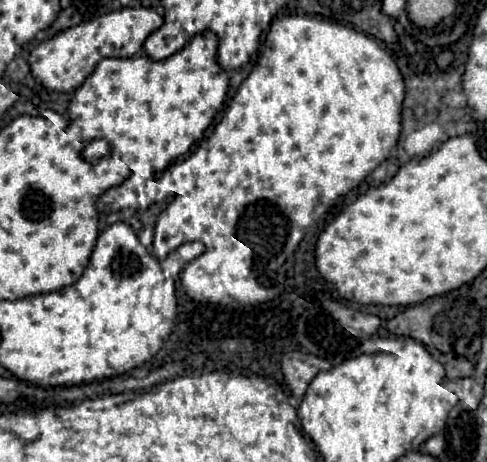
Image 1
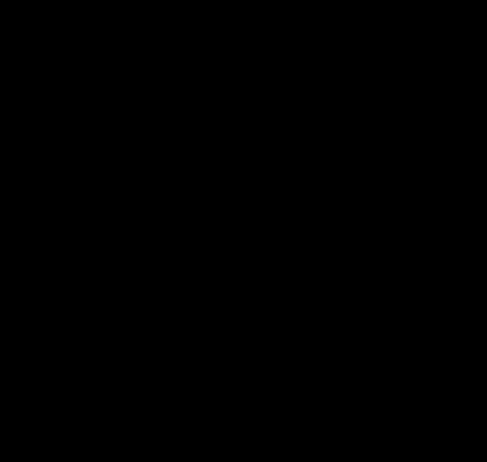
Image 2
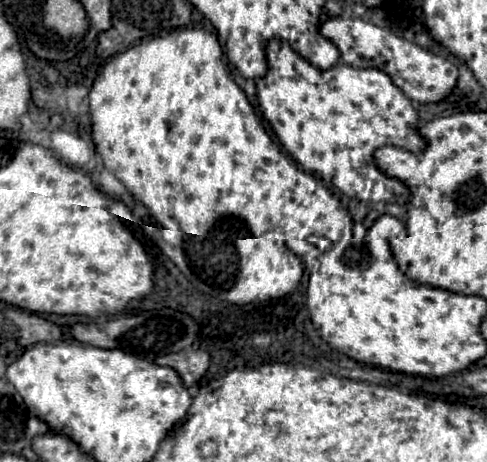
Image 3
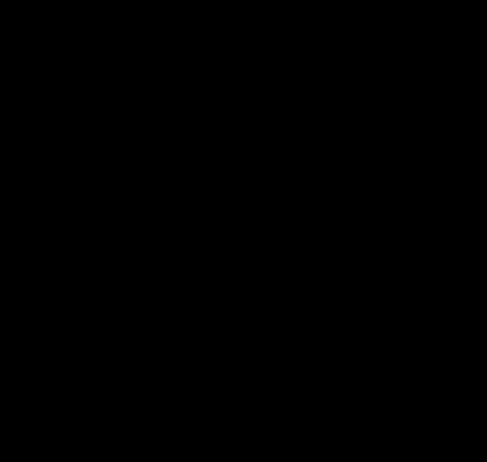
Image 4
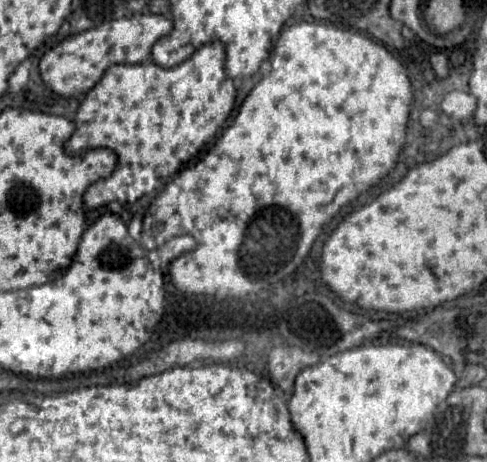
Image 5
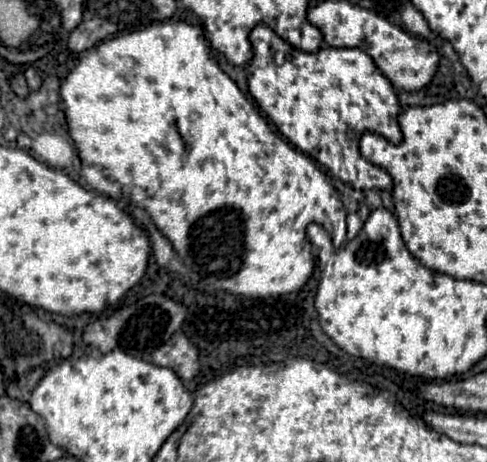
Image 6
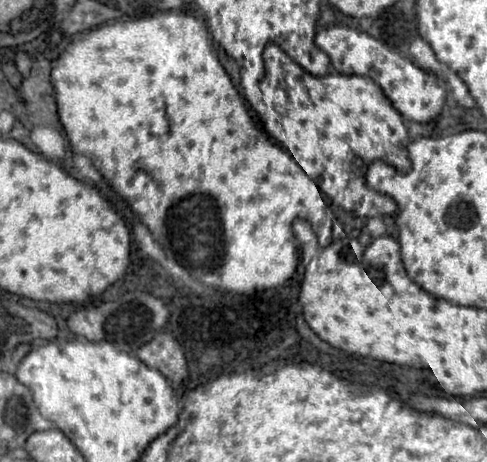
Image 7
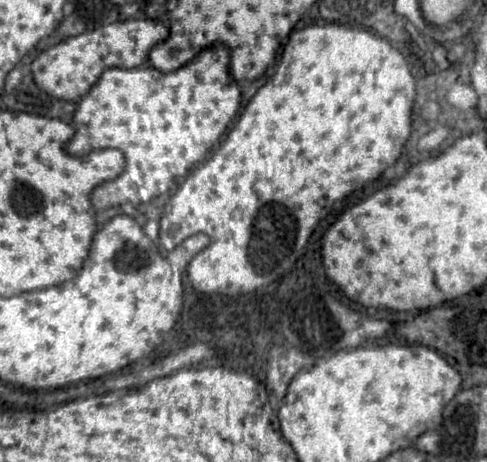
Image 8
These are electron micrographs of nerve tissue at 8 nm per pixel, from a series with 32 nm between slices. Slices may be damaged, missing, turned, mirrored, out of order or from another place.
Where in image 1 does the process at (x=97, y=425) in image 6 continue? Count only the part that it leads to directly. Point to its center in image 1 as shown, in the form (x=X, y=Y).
(x=381, y=406)

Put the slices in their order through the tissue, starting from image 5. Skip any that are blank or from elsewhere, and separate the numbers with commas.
5, 8, 1, 3, 6, 7

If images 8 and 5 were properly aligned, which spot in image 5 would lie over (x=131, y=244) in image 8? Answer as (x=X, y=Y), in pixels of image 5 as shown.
(x=115, y=243)

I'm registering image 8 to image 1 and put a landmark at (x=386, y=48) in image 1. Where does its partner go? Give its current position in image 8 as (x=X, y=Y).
(x=399, y=49)

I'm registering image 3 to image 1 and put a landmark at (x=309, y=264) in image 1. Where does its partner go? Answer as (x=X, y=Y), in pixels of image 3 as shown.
(x=163, y=286)

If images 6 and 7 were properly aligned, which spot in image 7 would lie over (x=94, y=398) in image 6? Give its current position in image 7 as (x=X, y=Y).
(x=82, y=380)

